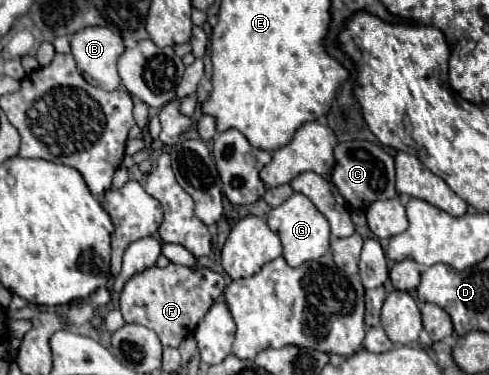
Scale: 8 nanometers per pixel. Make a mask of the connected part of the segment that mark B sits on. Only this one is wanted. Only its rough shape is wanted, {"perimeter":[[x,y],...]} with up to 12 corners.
{"perimeter":[[90,26],[70,38],[77,68],[108,92],[120,86],[120,34]]}

